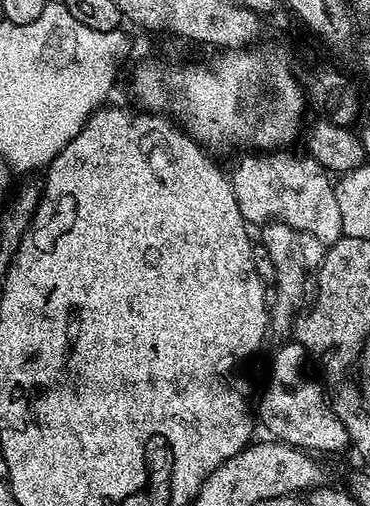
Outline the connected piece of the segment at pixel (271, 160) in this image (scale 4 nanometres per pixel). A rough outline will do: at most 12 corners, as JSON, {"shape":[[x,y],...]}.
{"shape":[[247,152],[229,177],[249,224],[344,237],[332,175],[306,153]]}

